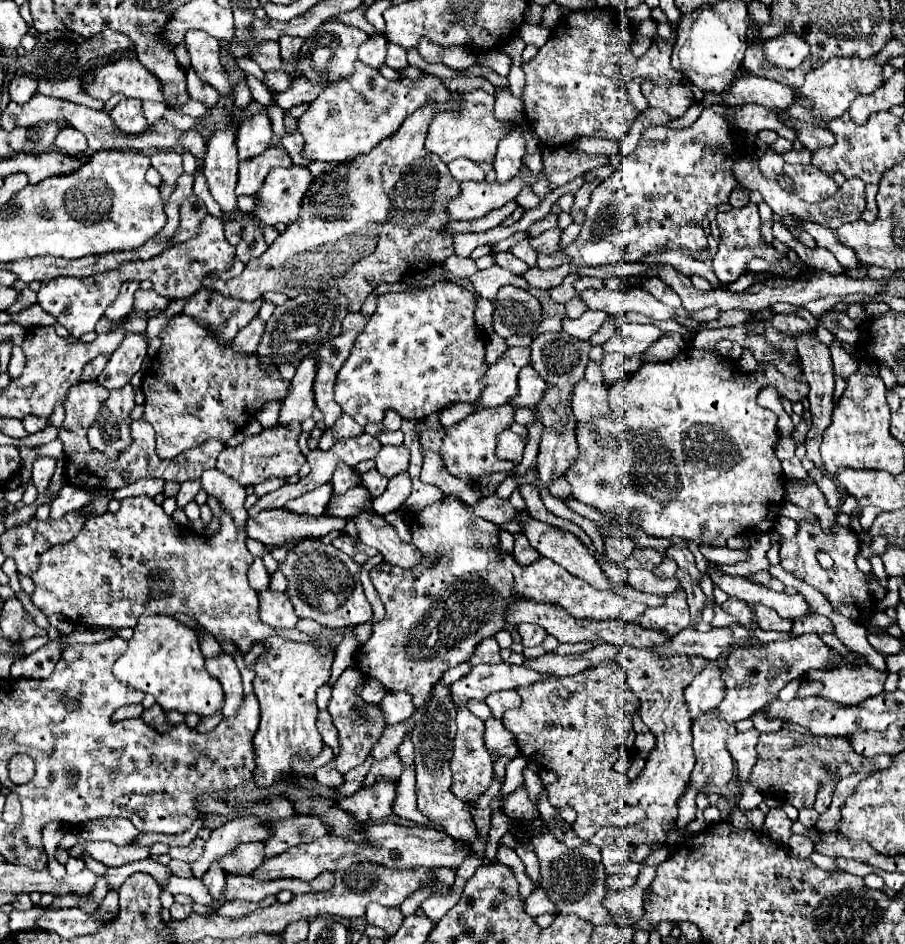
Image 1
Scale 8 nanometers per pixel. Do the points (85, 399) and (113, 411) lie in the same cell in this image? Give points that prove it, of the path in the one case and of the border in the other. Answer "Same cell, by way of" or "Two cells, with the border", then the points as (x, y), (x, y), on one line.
Two cells, with the border (109, 391), (109, 398), (104, 402), (103, 407), (99, 409), (99, 416), (88, 430), (87, 435), (91, 445)

